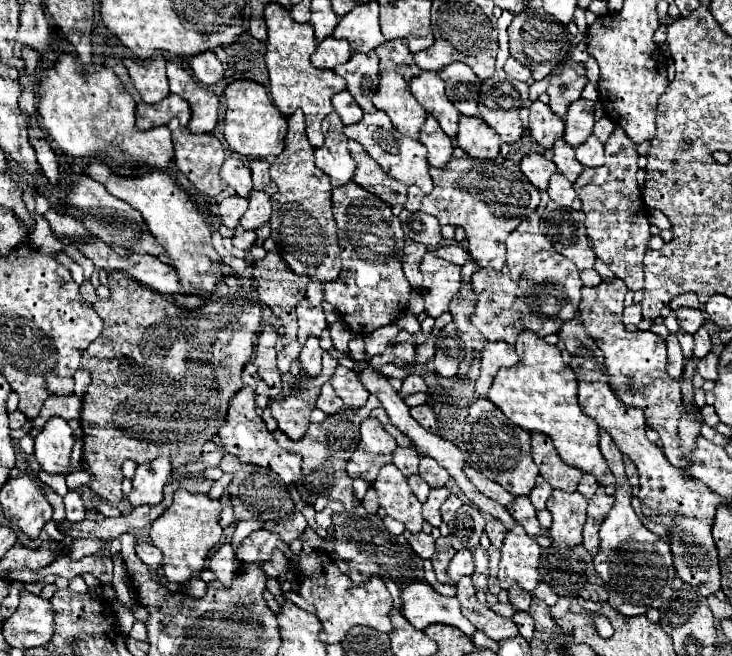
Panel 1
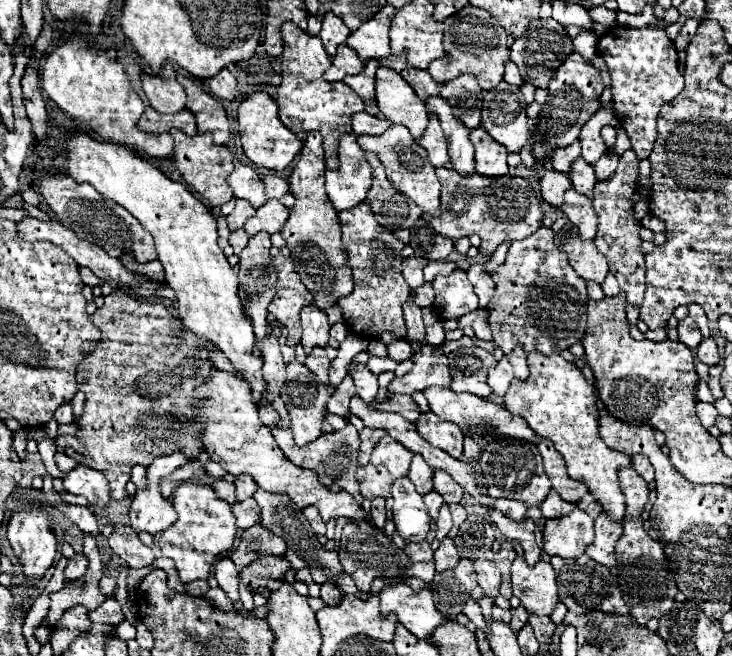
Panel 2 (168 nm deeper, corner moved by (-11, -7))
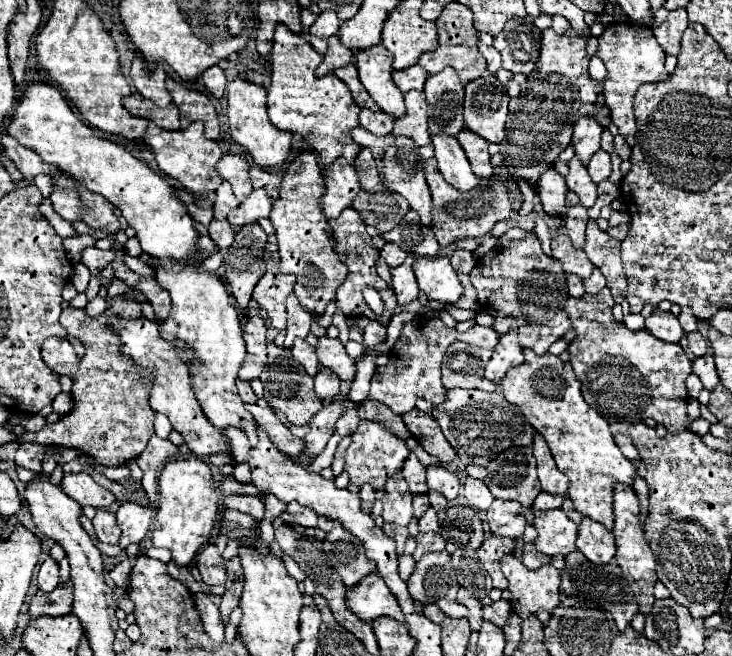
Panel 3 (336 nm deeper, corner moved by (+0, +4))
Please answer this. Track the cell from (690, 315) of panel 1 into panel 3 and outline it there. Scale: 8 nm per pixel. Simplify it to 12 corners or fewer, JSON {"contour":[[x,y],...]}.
{"contour":[[655,310],[645,330],[665,342],[685,334],[671,312]]}

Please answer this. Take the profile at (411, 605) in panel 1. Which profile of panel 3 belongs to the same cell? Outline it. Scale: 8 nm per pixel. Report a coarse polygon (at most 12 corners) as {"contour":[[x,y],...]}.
{"contour":[[377,574],[347,588],[349,610],[365,622],[401,622],[395,596]]}

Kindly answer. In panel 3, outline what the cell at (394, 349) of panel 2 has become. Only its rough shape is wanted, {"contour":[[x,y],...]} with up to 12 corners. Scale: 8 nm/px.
{"contour":[[369,322],[363,328],[367,348],[385,342],[385,326]]}

